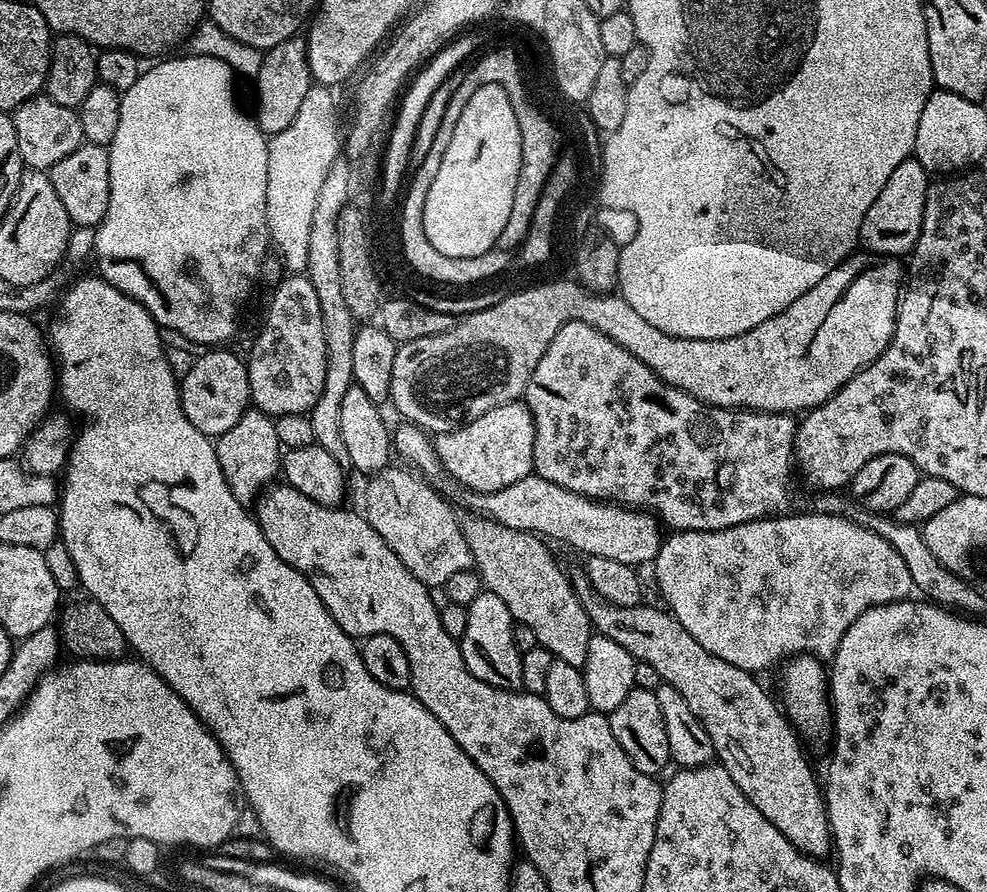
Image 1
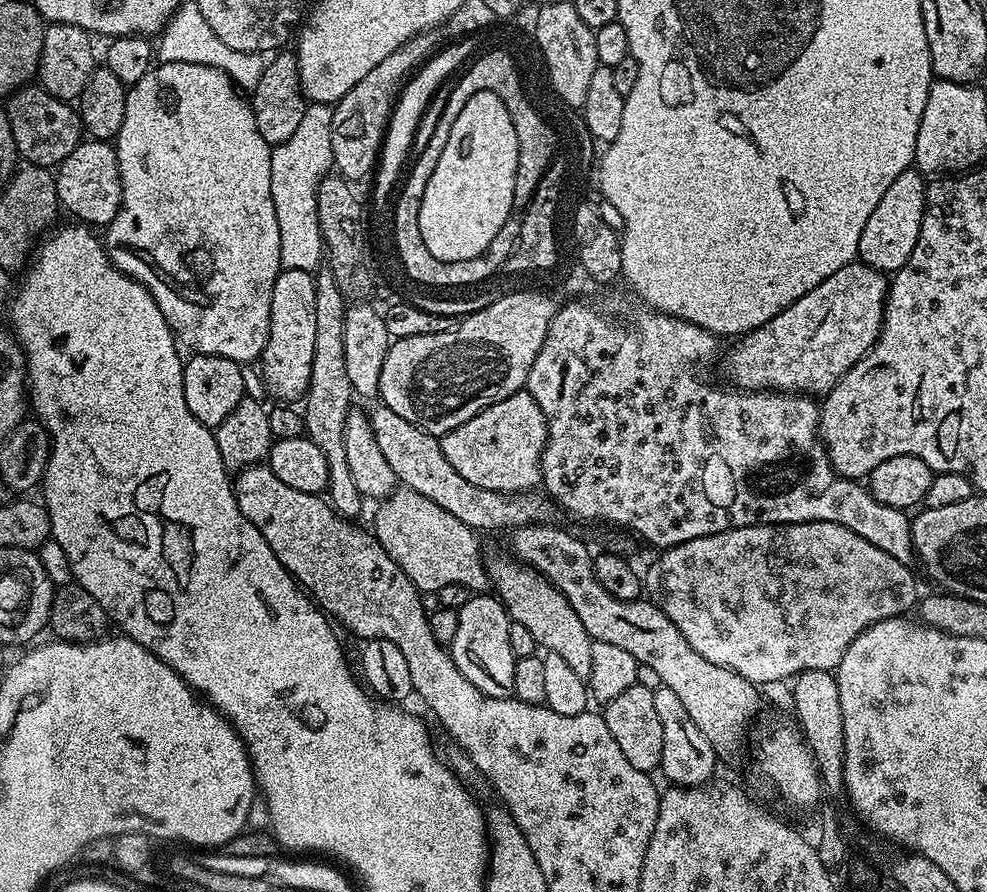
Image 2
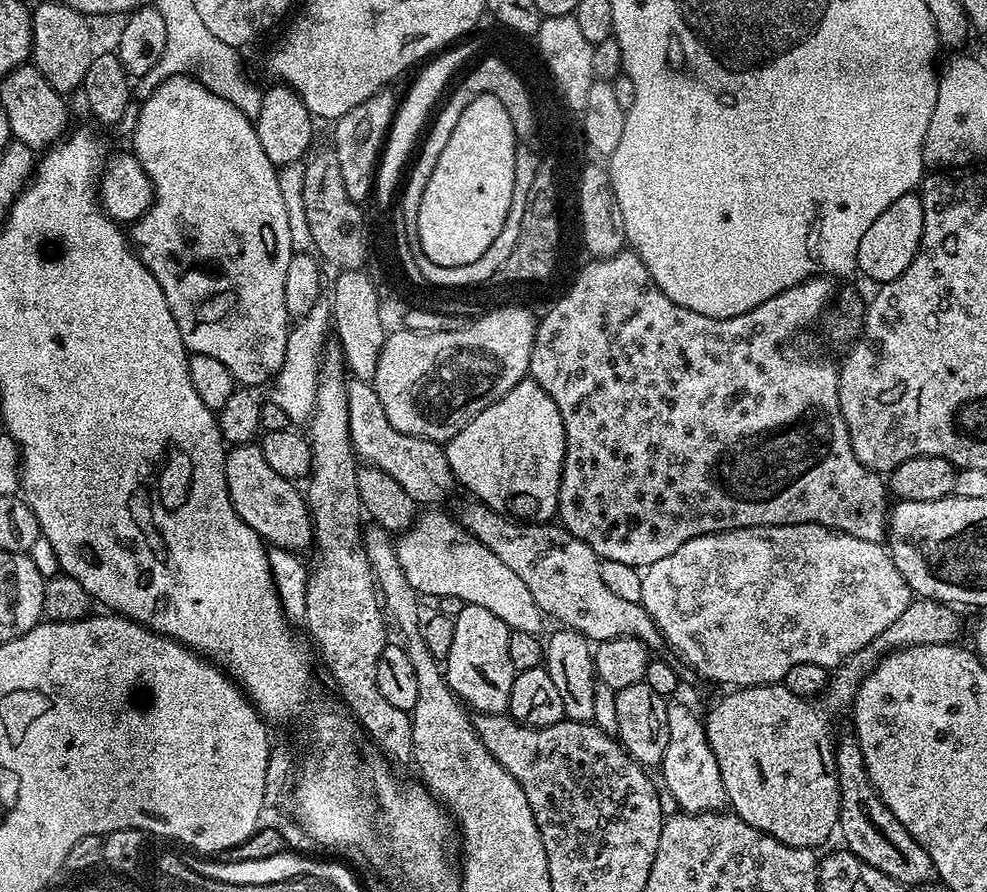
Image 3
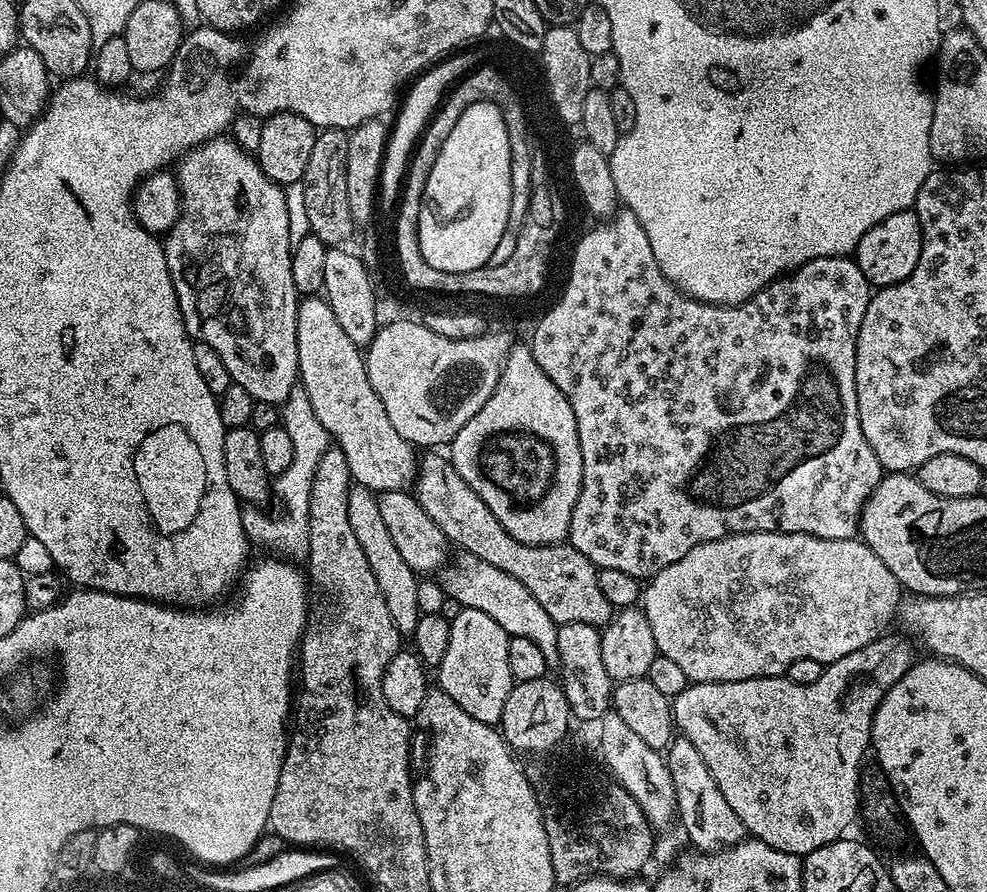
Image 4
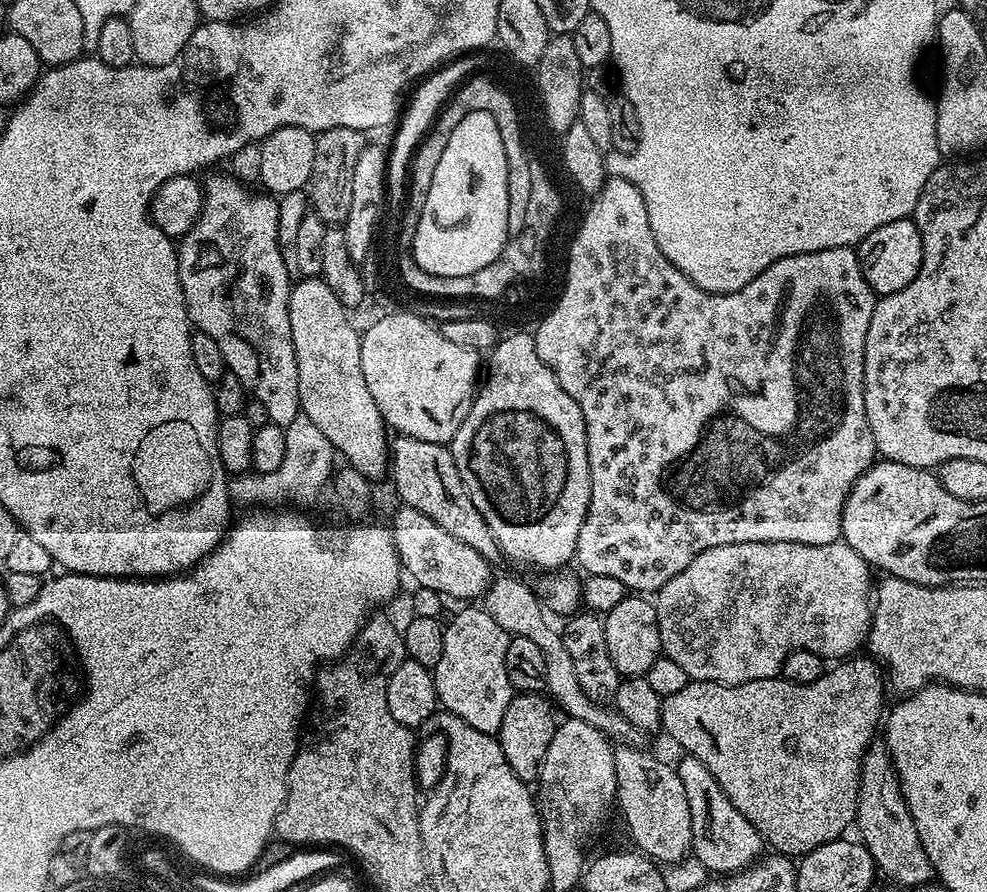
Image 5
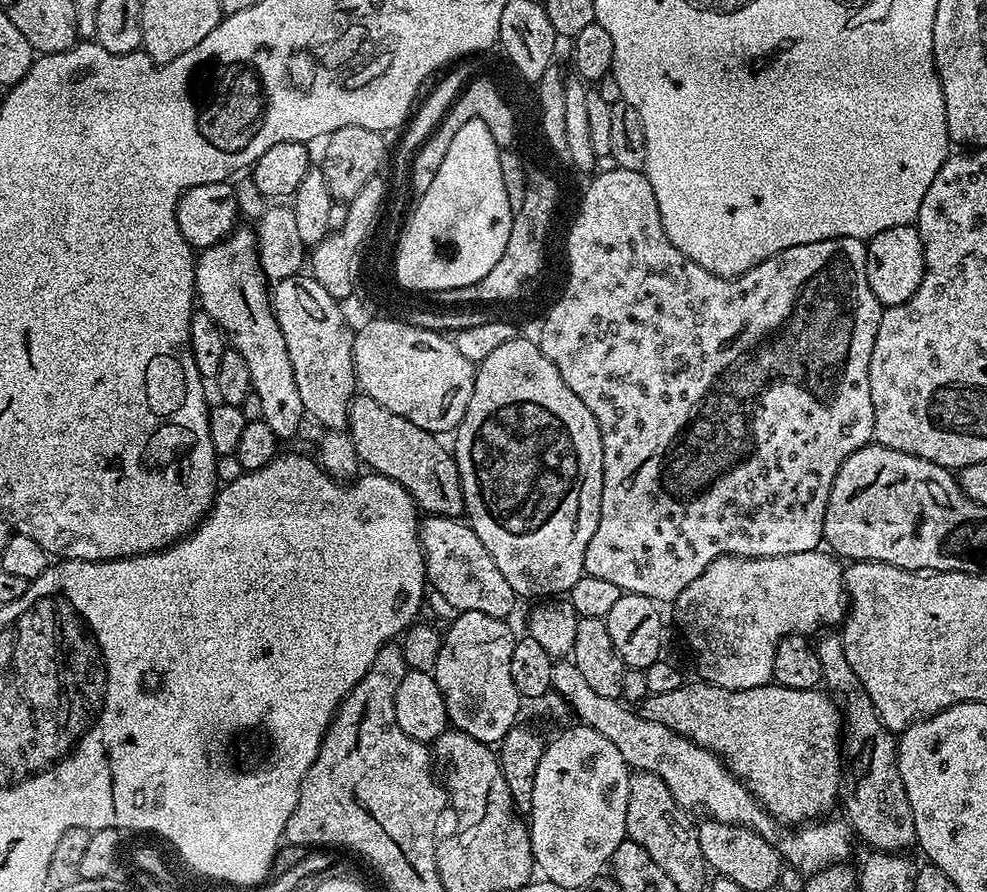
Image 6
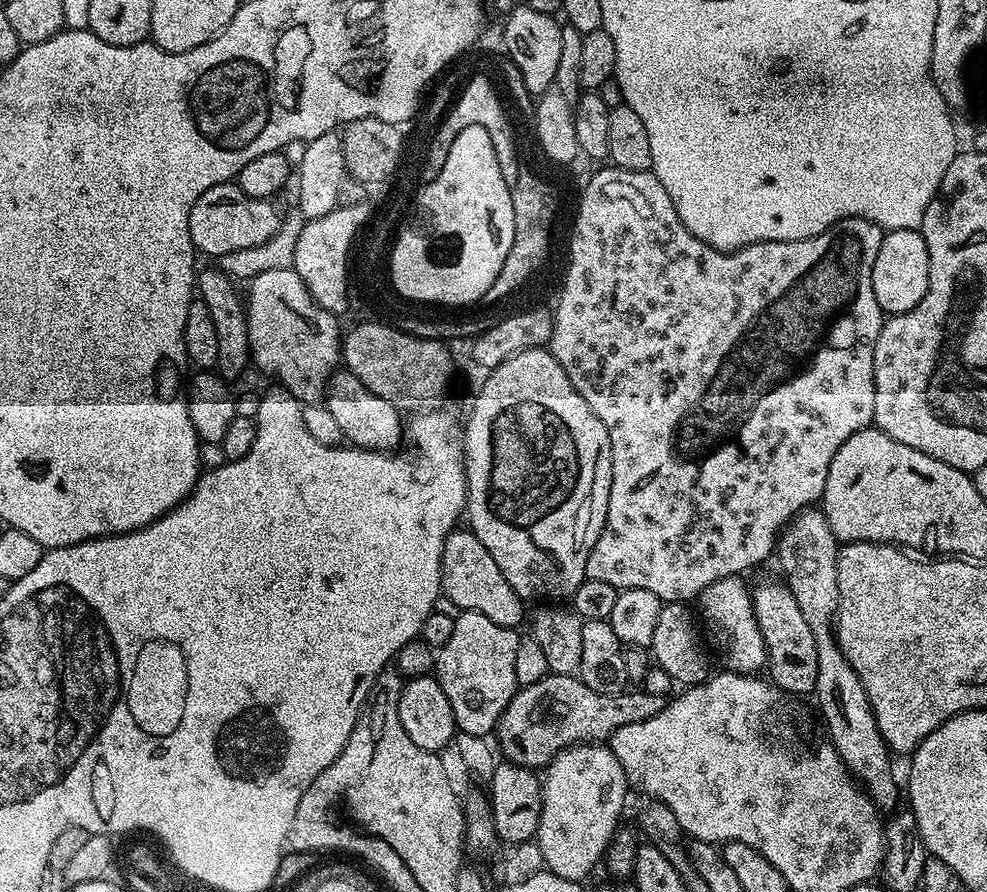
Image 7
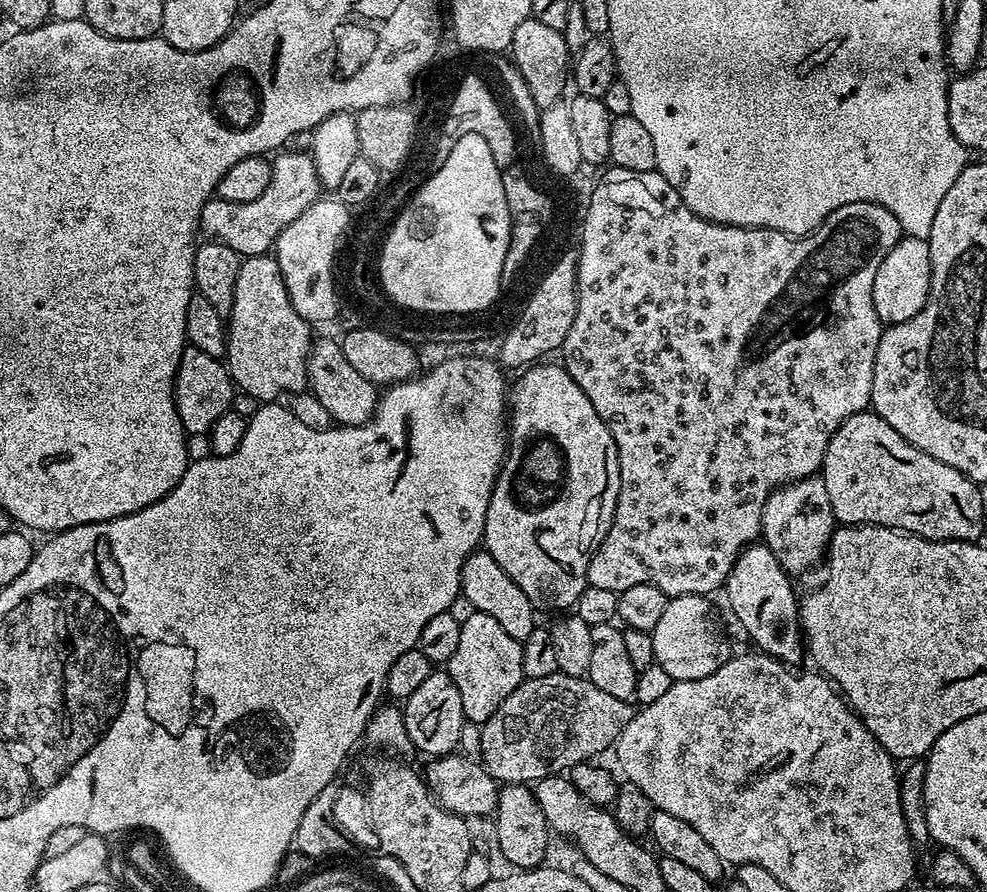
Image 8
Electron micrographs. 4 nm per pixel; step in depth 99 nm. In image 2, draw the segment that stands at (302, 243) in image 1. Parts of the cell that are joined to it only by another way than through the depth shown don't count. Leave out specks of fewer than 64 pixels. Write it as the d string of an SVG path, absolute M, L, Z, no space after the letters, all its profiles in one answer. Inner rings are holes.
M309 103L304 110L301 125L282 144L275 145L271 154L271 197L278 219L279 258L283 269L317 271L324 260L323 236L317 220L317 188L321 179L333 167L333 107L322 103Z

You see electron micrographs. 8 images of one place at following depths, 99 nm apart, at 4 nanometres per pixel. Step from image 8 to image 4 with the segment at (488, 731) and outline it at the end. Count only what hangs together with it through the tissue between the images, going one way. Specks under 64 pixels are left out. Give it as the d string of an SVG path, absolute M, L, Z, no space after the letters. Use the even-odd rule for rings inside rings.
M885 634L879 636L874 642L862 646L862 650L854 650L854 654L846 654L846 658L838 658L834 663L827 665L824 672L814 682L809 684L799 684L789 680L787 675L783 676L759 676L758 678L746 678L738 682L710 682L709 684L689 683L682 694L671 697L672 701L672 719L679 735L685 740L694 742L694 750L702 754L702 762L714 774L714 782L718 782L718 790L722 790L722 798L730 802L734 814L742 818L742 826L749 837L766 842L782 853L794 854L801 858L807 856L814 850L842 838L848 827L855 820L858 820L858 813L861 811L860 806L860 770L869 755L870 745L872 742L872 723L874 714L898 678L902 678L909 670L913 663L912 644L913 641L907 635L891 636Z

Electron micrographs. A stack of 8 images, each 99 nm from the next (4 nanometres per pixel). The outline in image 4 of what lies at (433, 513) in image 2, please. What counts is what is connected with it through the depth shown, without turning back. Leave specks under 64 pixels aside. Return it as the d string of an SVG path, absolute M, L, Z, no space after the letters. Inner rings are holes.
M460 552L457 557L453 568L448 566L443 569L443 595L456 599L461 608L473 608L482 610L482 614L490 614L490 618L494 618L494 622L498 622L498 626L502 626L502 630L506 630L509 636L530 638L530 642L535 642L542 654L546 654L549 666L559 665L558 626L550 614L538 606L538 598L534 598L534 594L530 594L530 590L526 590L518 578L510 578L510 574L498 570L498 566L490 566L490 562L482 562L482 558L469 552Z

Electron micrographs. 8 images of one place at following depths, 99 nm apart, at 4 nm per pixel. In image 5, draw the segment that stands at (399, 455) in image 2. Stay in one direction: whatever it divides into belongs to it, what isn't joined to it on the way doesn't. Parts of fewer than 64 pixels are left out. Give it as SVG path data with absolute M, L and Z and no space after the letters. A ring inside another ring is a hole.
M304 278L299 282L293 283L288 299L290 334L298 362L299 411L326 434L352 468L379 482L390 468L390 429L362 374L361 333L348 321L344 304L323 279Z

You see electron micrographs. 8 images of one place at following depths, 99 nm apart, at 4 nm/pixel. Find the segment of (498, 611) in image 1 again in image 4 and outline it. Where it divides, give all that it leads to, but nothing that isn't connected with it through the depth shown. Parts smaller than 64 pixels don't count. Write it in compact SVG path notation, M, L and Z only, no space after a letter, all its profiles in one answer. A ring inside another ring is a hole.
M461 608L456 618L451 620L450 647L446 650L446 658L438 666L440 680L438 686L470 718L478 718L478 722L499 725L502 718L502 706L506 706L506 698L514 683L510 674L510 661L506 654L508 632L490 618L490 614L482 614L482 610Z

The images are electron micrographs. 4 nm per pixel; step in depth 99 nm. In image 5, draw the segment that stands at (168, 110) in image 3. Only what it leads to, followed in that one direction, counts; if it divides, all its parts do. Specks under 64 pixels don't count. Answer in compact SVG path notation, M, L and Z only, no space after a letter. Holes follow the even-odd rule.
M231 174L205 179L202 187L204 205L200 216L176 249L178 278L186 298L188 319L199 331L210 334L210 338L218 342L225 369L237 376L251 399L253 396L268 411L267 419L274 424L288 425L298 413L298 362L292 345L288 309L293 281L288 280L290 268L284 264L279 252L278 203L271 195L255 192L255 187L242 183Z

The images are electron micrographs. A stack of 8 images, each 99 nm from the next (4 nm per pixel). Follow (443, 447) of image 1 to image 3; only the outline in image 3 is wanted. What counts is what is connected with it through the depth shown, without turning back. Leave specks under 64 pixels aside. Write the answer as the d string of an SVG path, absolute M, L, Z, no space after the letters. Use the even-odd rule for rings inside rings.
M531 378L520 380L518 386L514 386L514 390L507 392L501 400L486 406L486 410L478 413L446 444L450 470L457 481L465 484L479 503L517 522L548 522L557 515L565 450L562 414L558 414L554 398L550 398L550 394L546 394L546 390Z

